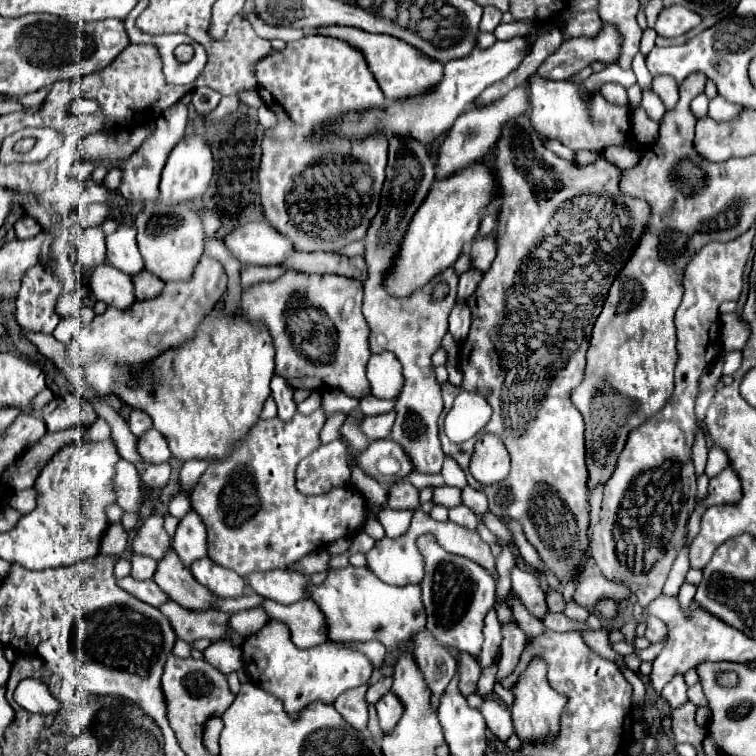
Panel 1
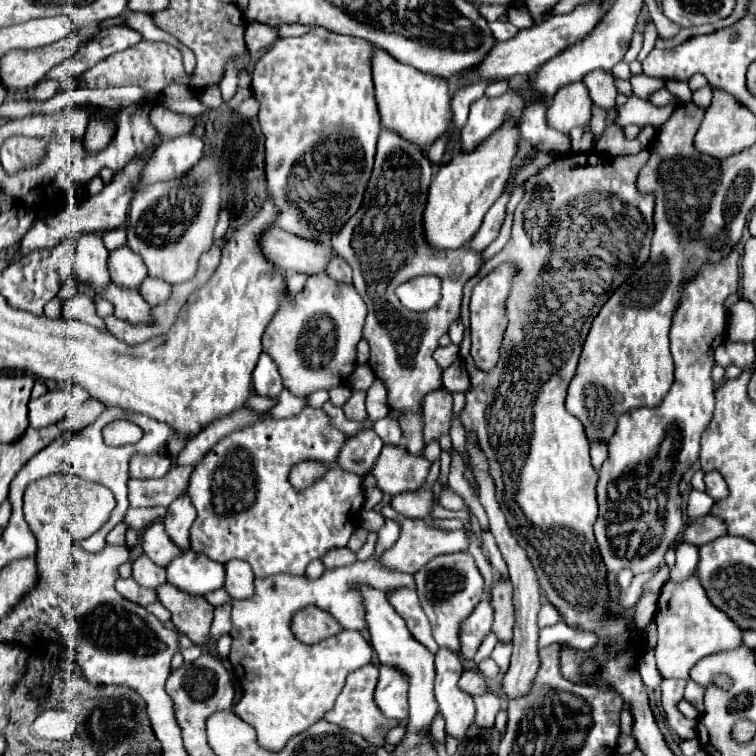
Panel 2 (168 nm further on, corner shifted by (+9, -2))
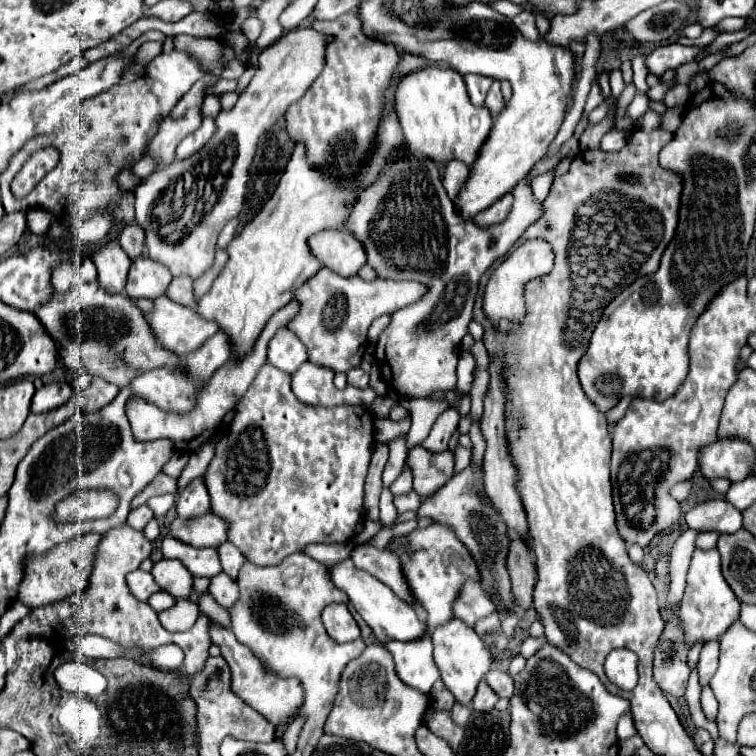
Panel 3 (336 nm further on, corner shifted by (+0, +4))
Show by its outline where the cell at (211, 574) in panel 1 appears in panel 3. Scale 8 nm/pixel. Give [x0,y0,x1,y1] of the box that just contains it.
[162,536,222,578]

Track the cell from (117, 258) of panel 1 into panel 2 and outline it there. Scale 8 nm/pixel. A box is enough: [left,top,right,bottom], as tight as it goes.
[109,246,147,290]

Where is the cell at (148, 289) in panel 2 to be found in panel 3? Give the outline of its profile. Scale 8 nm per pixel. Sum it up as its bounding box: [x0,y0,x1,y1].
[166,276,196,308]

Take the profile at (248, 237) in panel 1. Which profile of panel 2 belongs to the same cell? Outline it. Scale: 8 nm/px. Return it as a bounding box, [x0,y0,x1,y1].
[261,226,337,276]

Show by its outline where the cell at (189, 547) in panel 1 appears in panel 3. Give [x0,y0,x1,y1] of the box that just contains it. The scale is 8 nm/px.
[176,478,210,520]

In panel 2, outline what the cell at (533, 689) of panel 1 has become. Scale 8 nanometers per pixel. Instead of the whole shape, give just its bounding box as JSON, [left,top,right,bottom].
[465,432,541,698]

